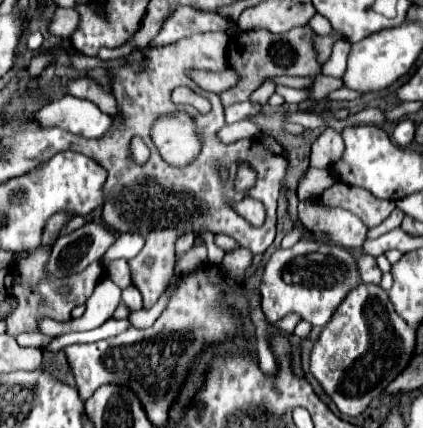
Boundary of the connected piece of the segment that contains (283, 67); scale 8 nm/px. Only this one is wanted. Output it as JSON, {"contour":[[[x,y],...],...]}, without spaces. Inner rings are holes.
{"contour":[[[295,27],[287,33],[275,35],[265,29],[257,31],[243,31],[237,37],[231,37],[229,41],[229,65],[239,73],[239,83],[233,89],[223,91],[219,97],[223,101],[223,107],[233,105],[235,101],[247,101],[249,95],[267,79],[273,75],[297,75],[297,77],[315,77],[321,73],[319,59],[315,57],[315,45],[313,45],[315,31],[311,27]]]}

